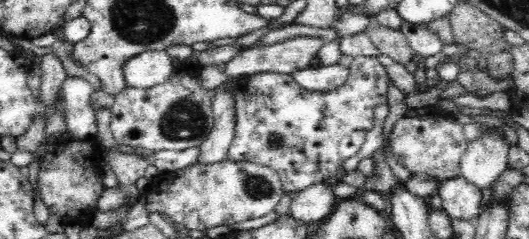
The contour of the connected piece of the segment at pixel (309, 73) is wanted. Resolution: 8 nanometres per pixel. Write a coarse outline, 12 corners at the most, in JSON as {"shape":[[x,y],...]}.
{"shape":[[338,63],[296,70],[302,89],[334,91],[348,80]]}

